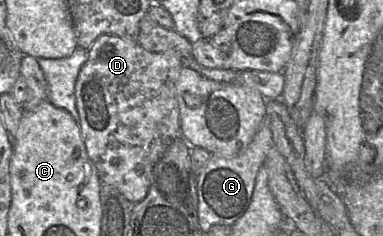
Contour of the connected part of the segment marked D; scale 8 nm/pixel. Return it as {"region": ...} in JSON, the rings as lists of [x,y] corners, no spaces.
{"region":[[[108,34],[99,36],[87,52],[88,59],[81,67],[75,84],[78,124],[86,151],[101,183],[114,186],[134,204],[146,197],[155,165],[181,135],[176,84],[184,58],[174,49],[155,53],[136,41]]]}

